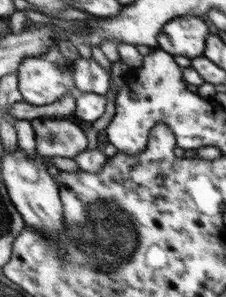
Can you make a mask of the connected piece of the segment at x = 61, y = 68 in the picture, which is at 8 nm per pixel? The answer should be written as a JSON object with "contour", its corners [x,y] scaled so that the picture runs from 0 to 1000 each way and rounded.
{"contour":[[[252,148],[177,189],[119,189],[75,236],[75,286],[102,340],[195,357],[265,340],[296,313],[336,313],[323,212],[283,192]]]}

